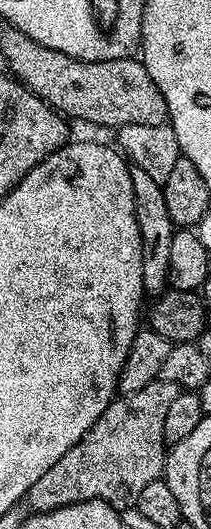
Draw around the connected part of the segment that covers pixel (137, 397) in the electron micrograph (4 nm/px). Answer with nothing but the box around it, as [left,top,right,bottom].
[26,380,181,512]

